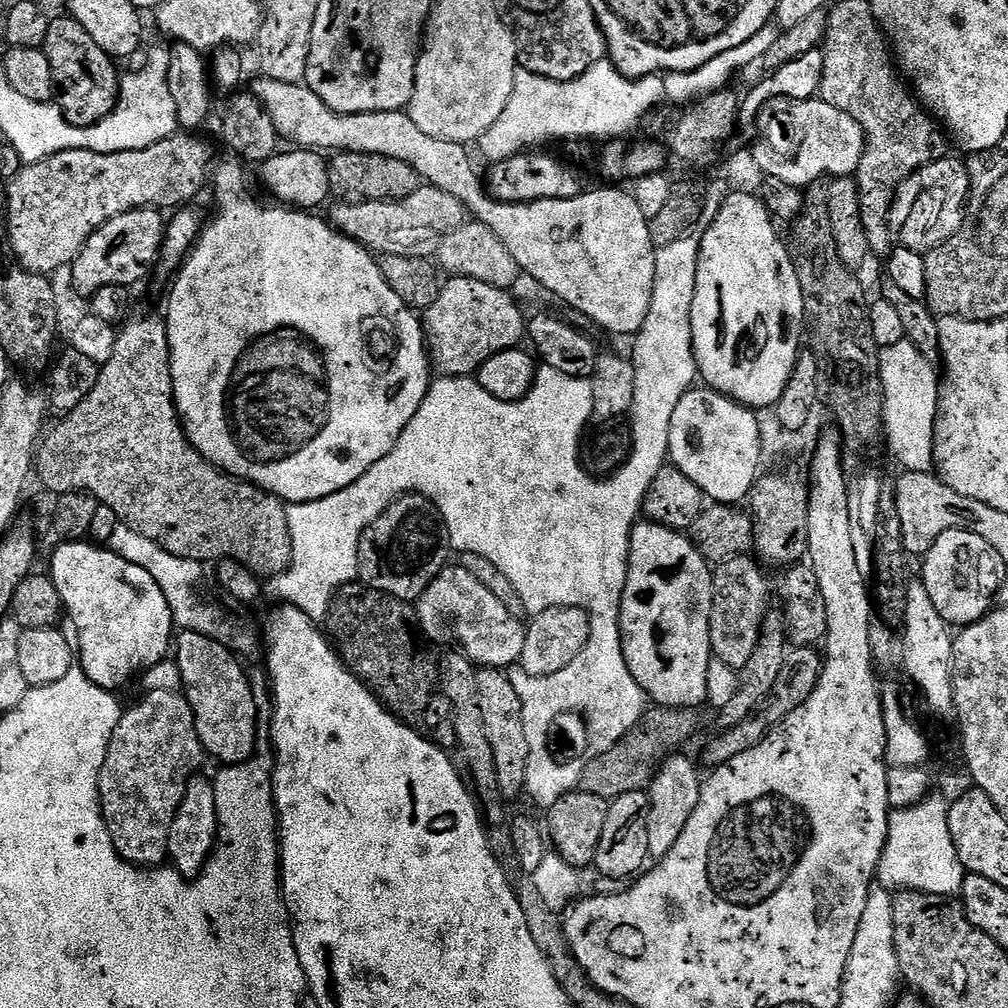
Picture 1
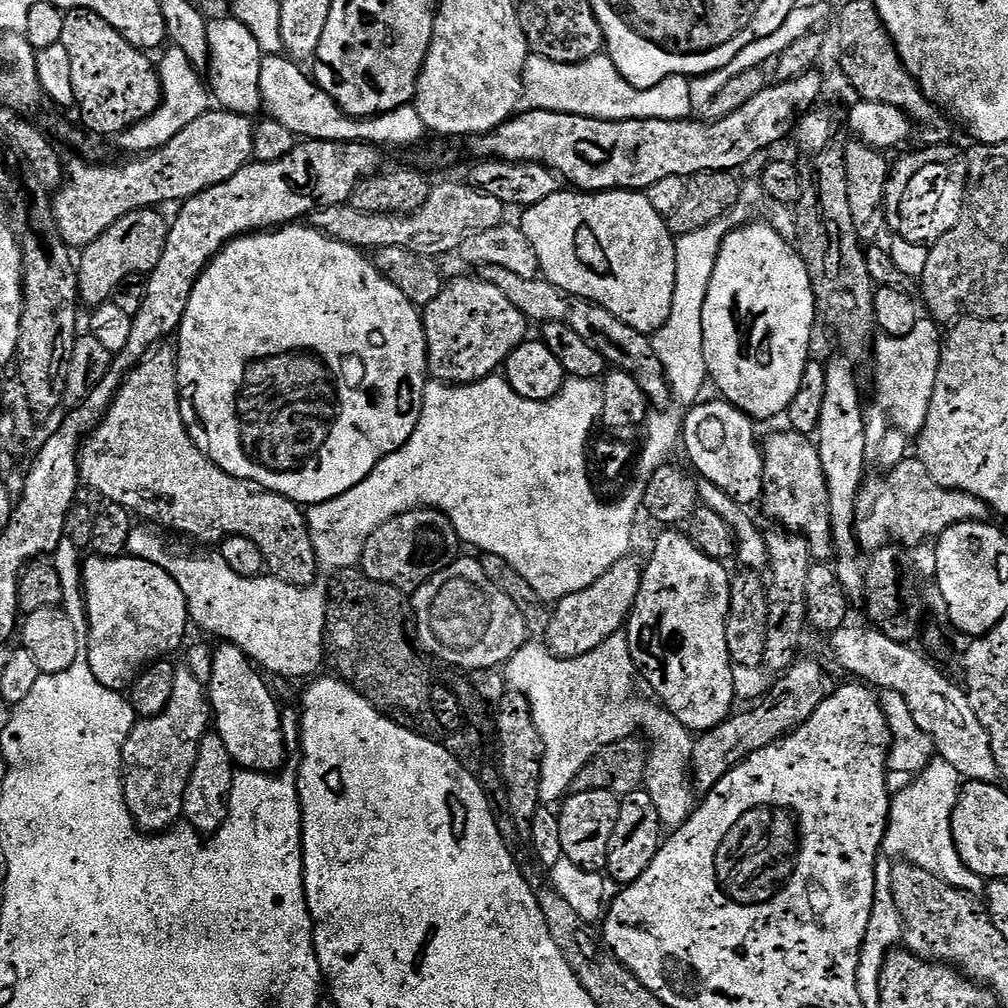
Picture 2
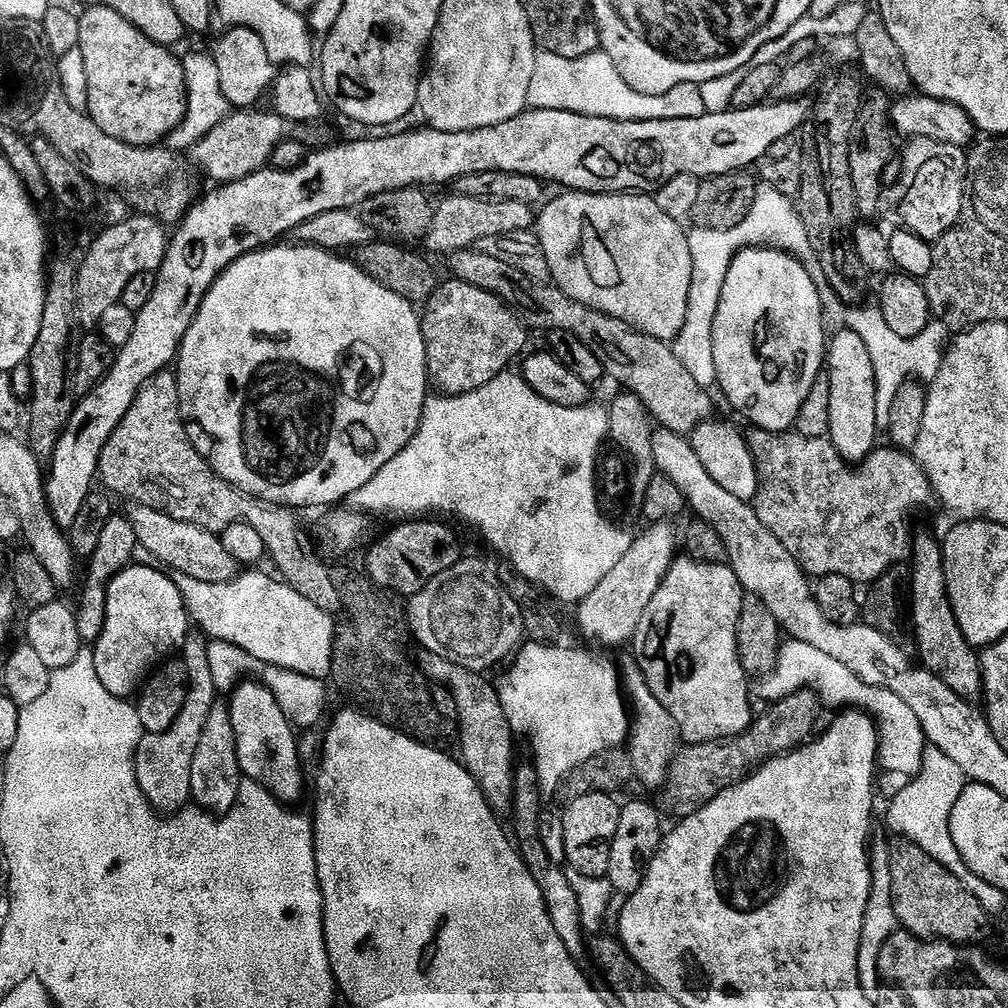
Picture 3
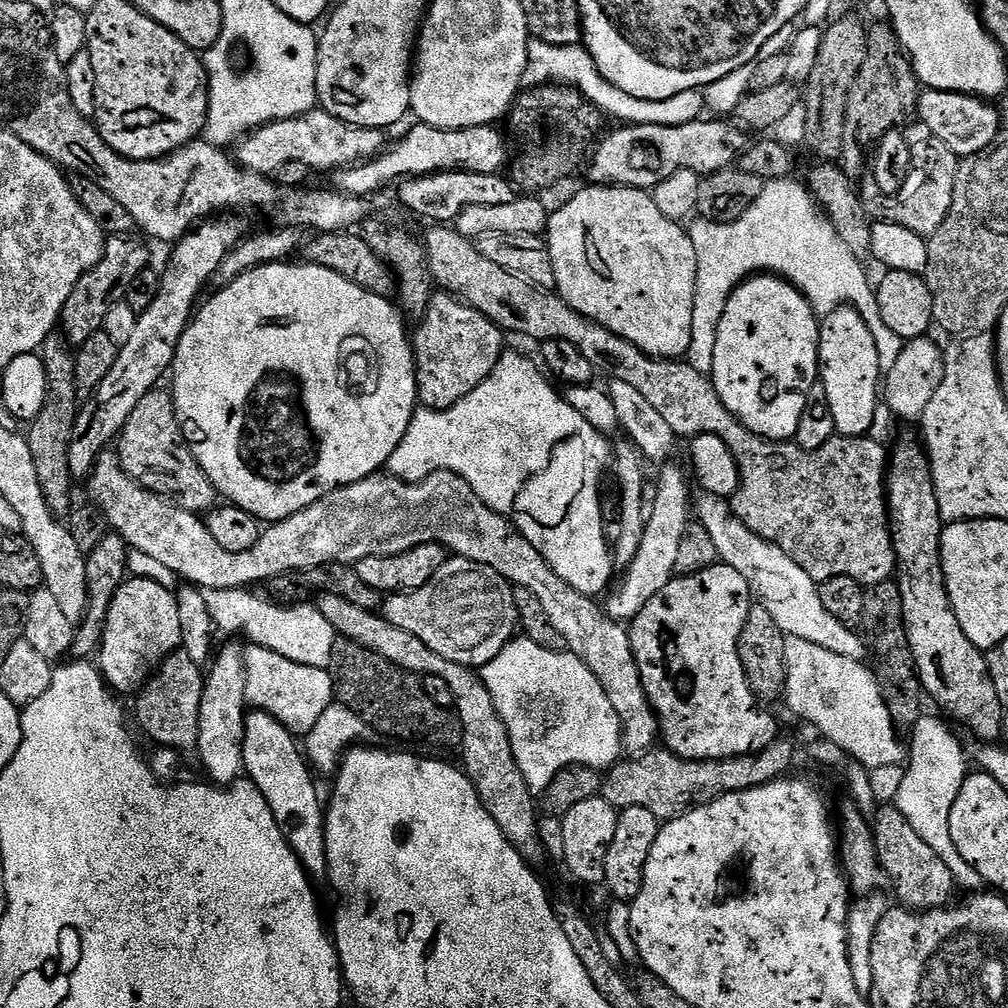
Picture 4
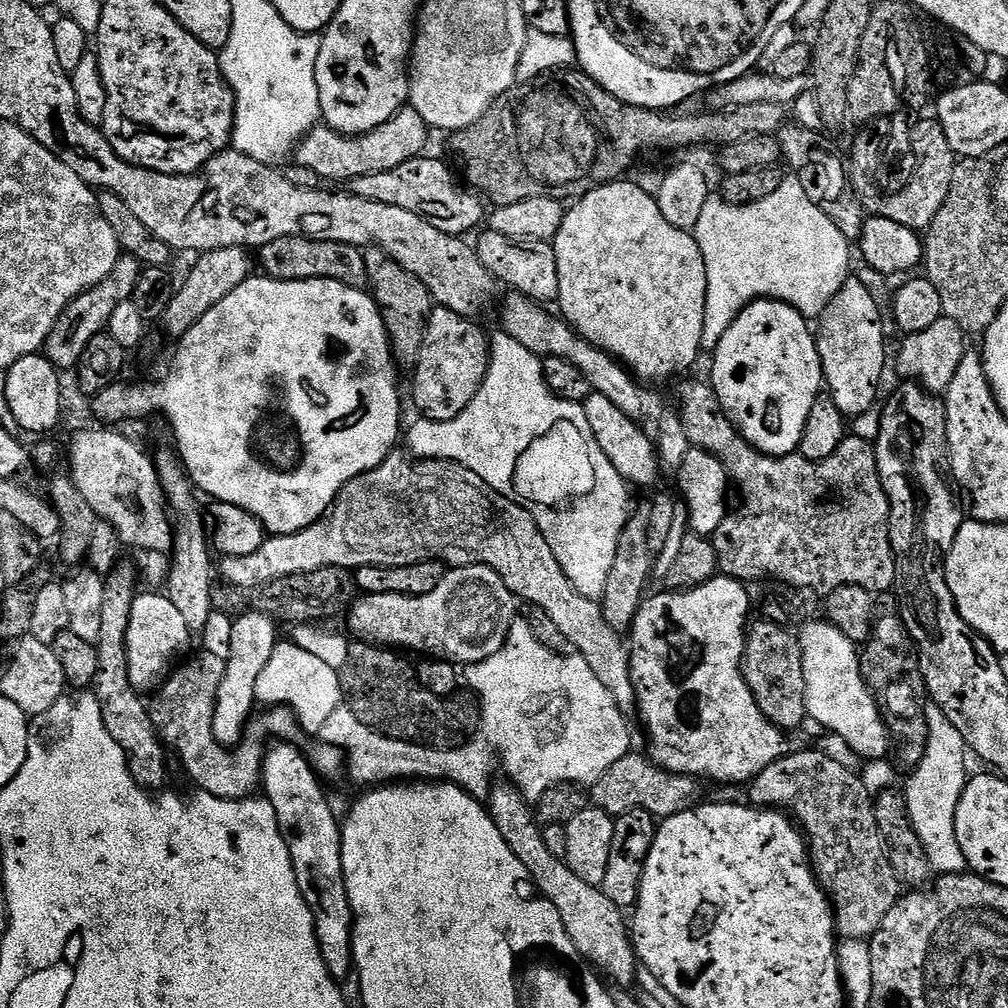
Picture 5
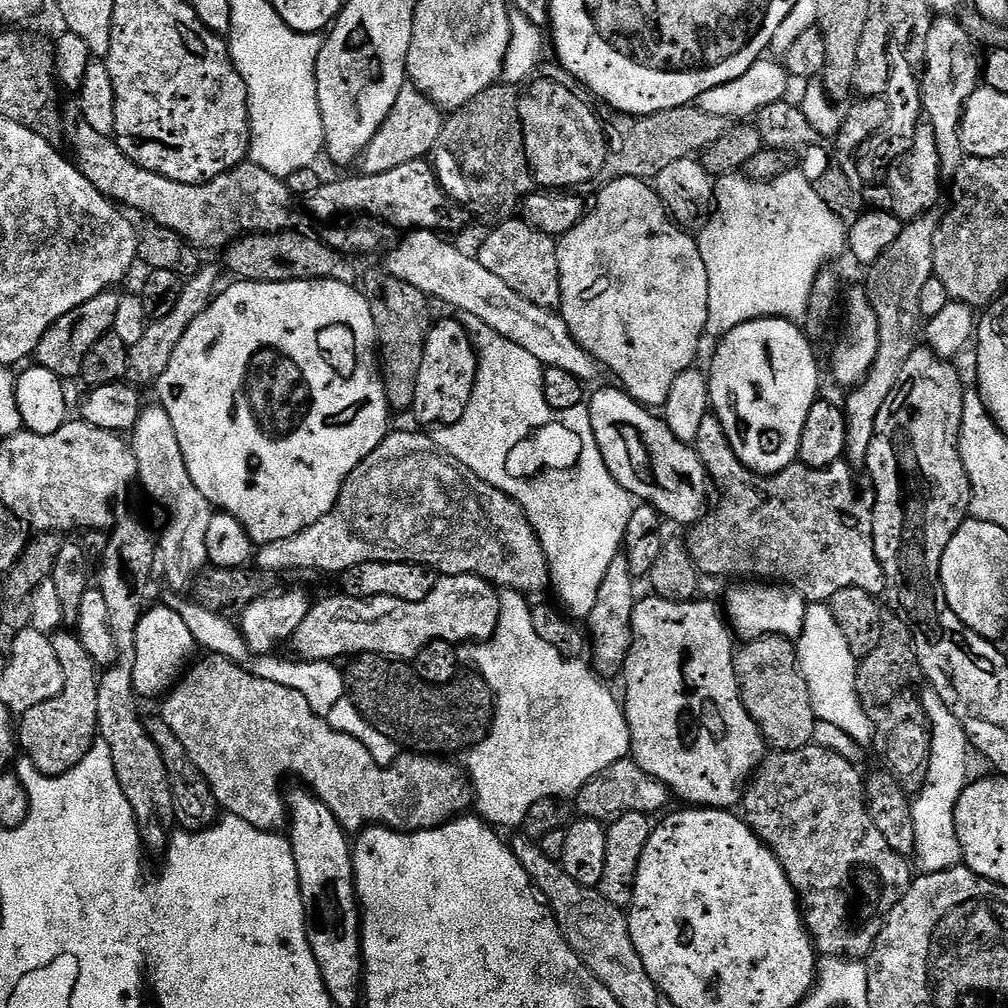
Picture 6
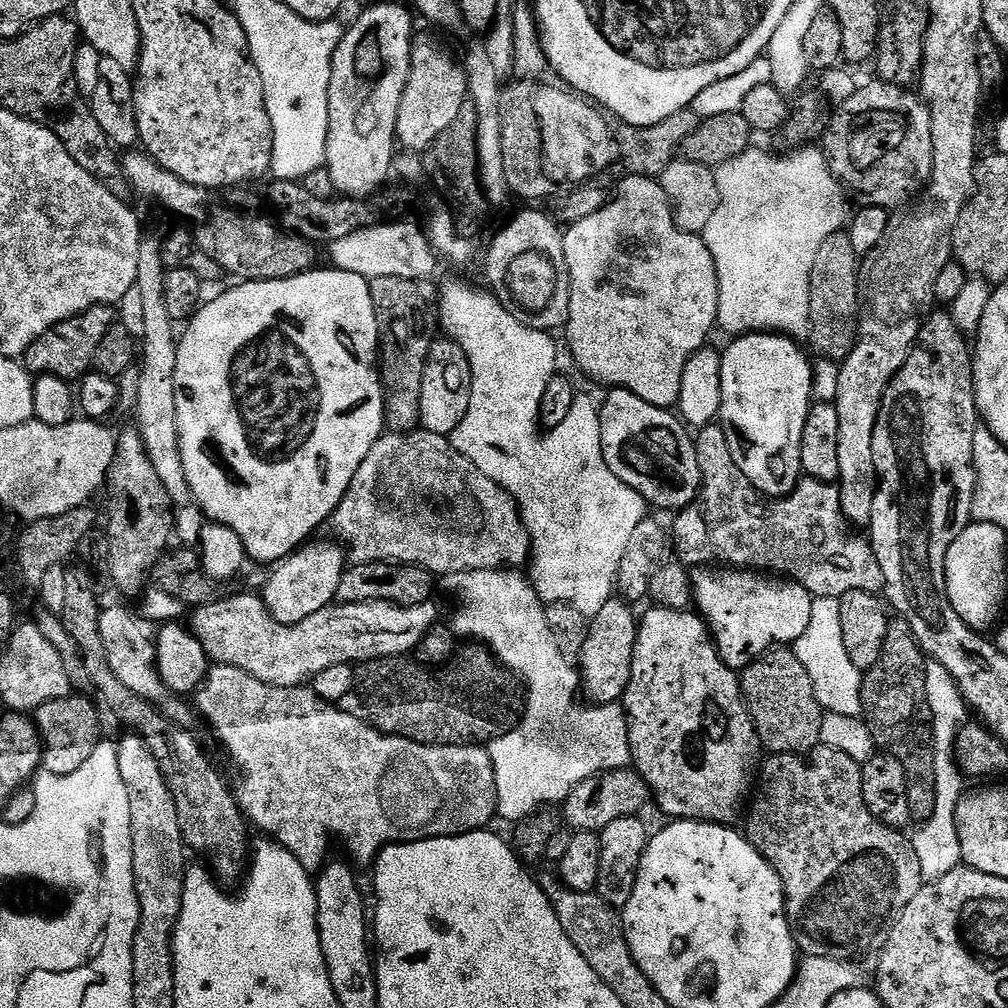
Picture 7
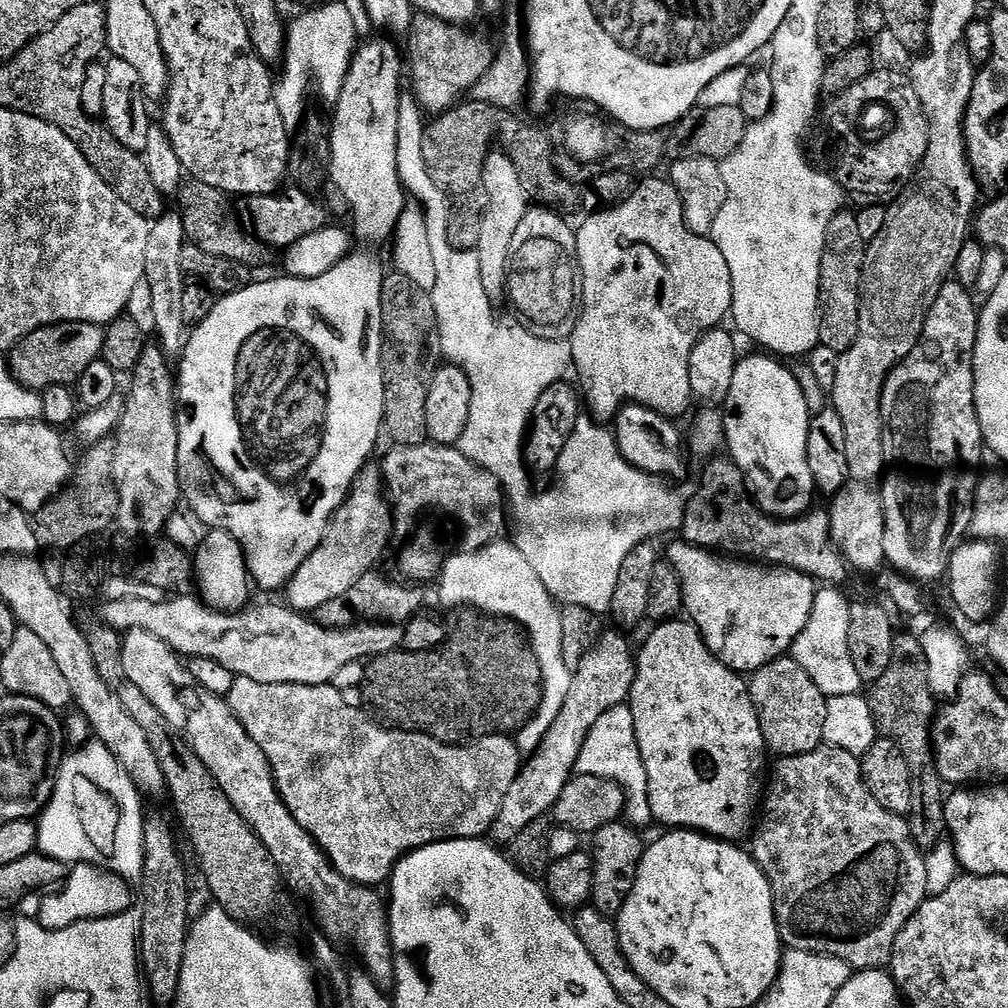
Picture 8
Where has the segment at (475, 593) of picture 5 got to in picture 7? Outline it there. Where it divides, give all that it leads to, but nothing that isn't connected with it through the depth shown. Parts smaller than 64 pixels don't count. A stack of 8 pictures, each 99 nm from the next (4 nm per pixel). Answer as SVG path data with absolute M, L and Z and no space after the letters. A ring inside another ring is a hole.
M232 596L229 600L213 599L211 604L204 604L191 613L190 631L200 640L202 650L206 650L209 661L216 664L234 666L238 670L246 670L254 678L266 682L270 686L283 688L299 688L314 681L332 666L339 664L355 665L357 662L378 660L387 656L407 657L415 653L423 638L438 623L435 603L429 602L403 608L400 604L391 604L374 600L371 604L333 603L318 610L318 614L310 614L297 624L283 624L268 613L263 599L256 596Z

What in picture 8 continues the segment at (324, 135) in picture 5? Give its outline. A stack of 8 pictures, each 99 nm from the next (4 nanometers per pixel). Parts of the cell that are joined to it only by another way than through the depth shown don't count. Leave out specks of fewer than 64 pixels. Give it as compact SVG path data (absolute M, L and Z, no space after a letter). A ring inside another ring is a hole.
M416 14L408 33L406 60L412 63L410 91L425 113L439 114L455 108L463 92L471 93L476 84L492 67L493 45L471 36L468 30L439 20L437 16Z

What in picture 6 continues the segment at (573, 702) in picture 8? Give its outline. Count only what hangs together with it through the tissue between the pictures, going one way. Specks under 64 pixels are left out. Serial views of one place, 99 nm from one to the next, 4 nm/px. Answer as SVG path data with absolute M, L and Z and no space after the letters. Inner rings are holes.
M624 554L616 556L602 580L594 607L586 618L586 632L590 637L590 656L592 652L593 660L591 663L601 677L619 677L630 654L633 612L638 599L634 583L636 580L630 570L628 557Z

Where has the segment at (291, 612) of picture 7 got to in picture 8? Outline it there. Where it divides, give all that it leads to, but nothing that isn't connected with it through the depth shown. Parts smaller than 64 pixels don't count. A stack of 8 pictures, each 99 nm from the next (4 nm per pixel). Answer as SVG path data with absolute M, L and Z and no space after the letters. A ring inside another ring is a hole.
M361 467L360 473L347 489L344 504L328 522L328 529L320 537L320 545L296 568L294 578L286 586L288 592L287 607L301 613L314 614L326 602L342 598L362 574L373 571L380 555L394 540L392 523L392 505L388 503L384 477L379 467Z

